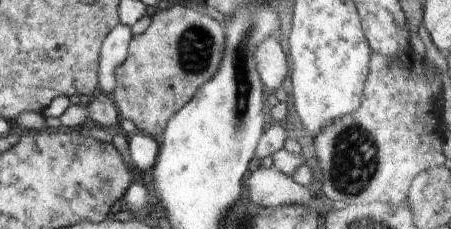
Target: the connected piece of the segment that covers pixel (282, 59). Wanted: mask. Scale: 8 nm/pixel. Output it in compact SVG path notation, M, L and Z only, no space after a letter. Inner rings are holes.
M266 38L254 50L256 70L260 74L262 84L267 93L274 93L280 86L283 87L288 74L288 60L286 49L281 39Z

